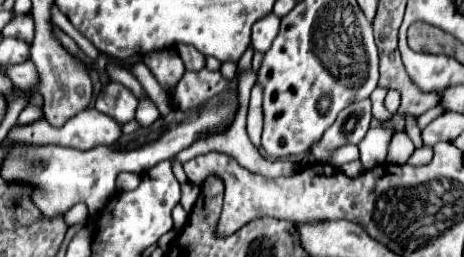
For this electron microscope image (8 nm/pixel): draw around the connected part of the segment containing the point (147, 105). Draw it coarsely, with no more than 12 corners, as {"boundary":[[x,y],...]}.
{"boundary":[[149,99],[139,101],[137,122],[149,127],[159,119],[159,111]]}

